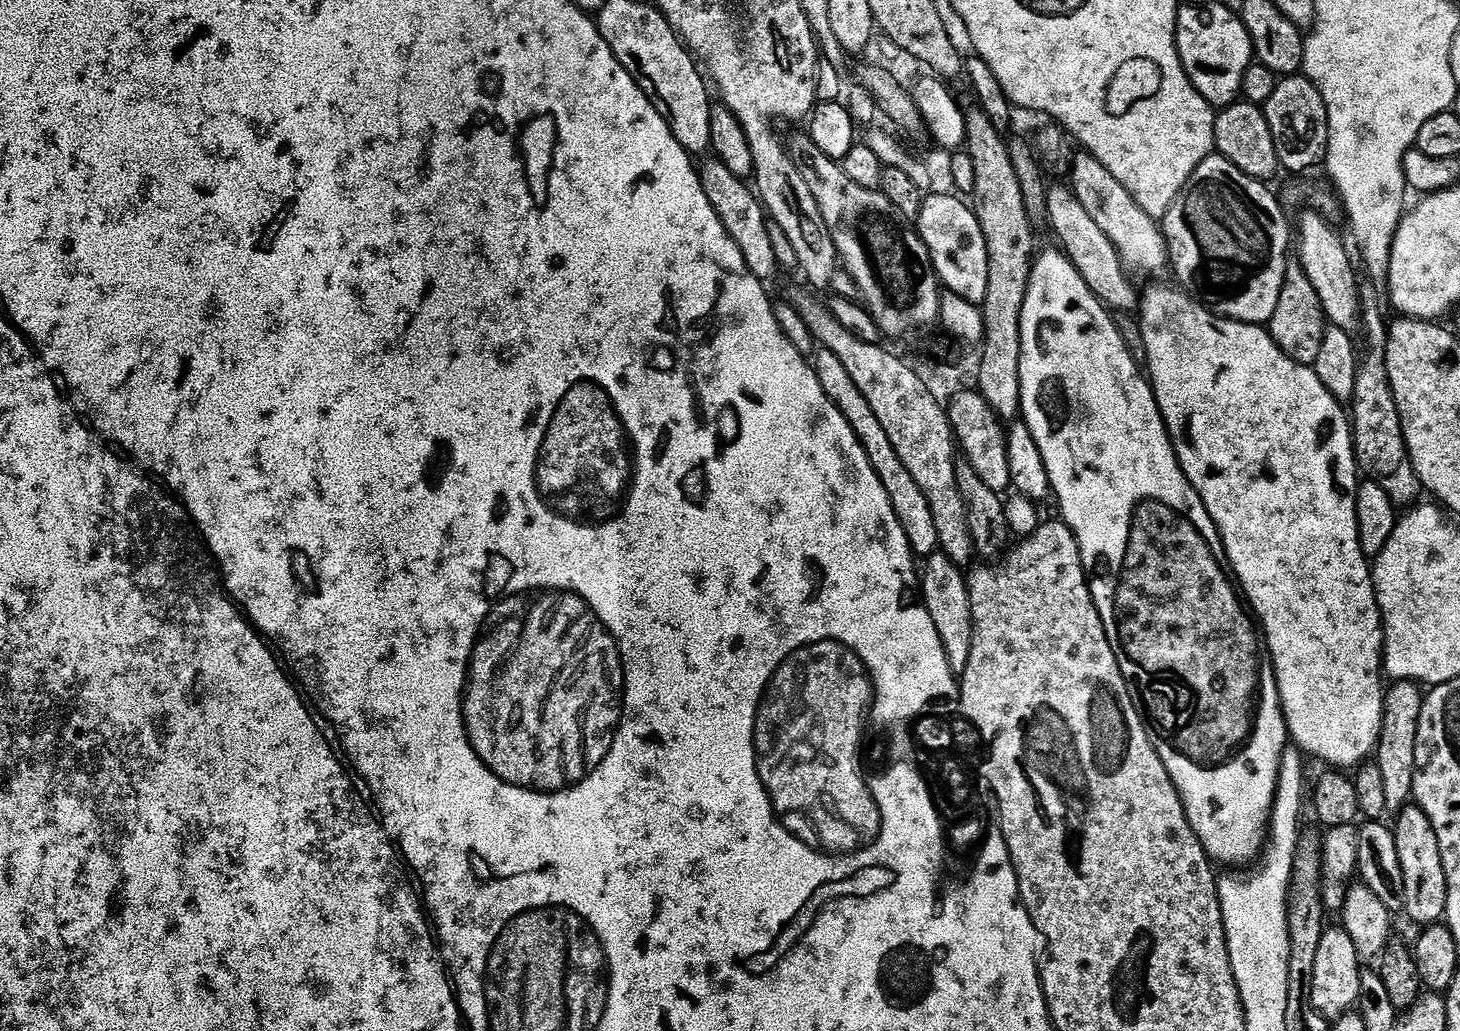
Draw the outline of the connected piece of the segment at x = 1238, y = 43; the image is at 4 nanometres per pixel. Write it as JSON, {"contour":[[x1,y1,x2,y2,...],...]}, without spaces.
{"contour":[[1205,3,1203,7,1184,6,1176,23,1176,45,1184,69,1192,84,1217,110,1228,108,1237,103,1240,91,1244,88,1244,79,1254,61,1254,41,1248,25,1239,15,1236,16,1224,4]]}

